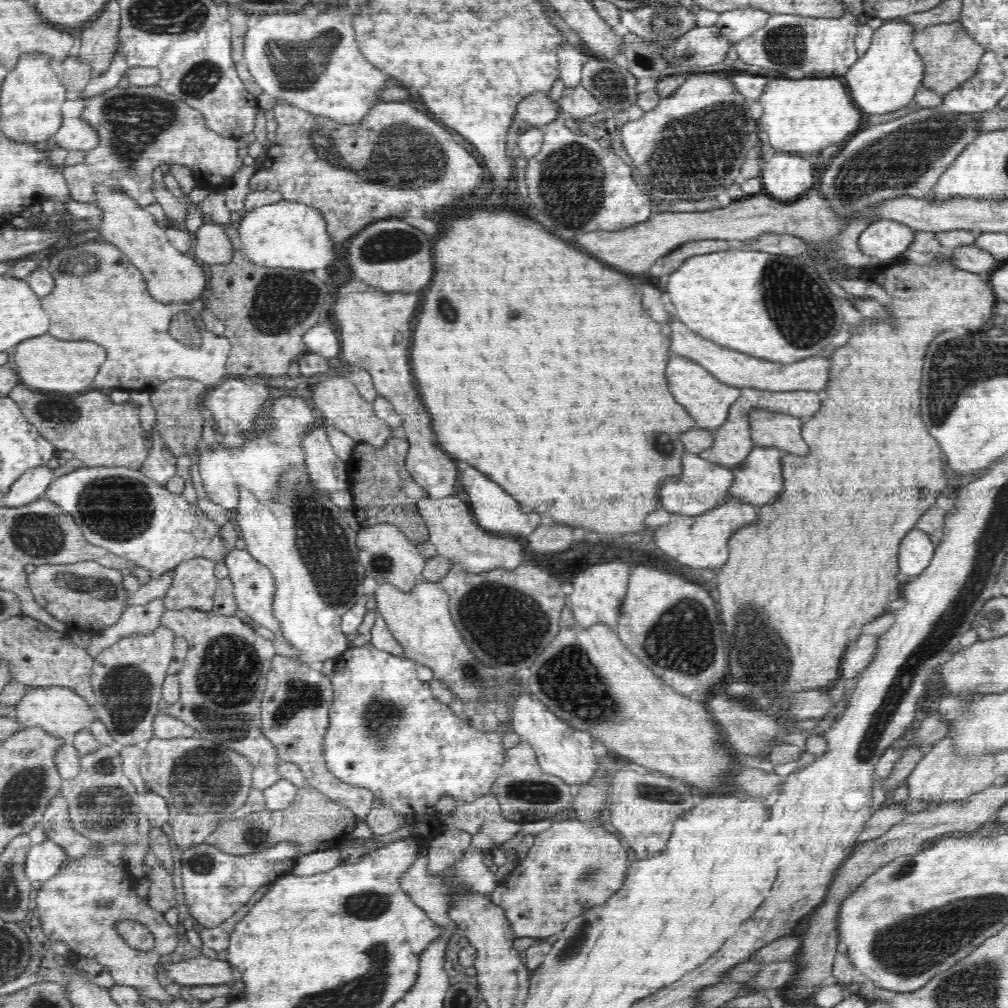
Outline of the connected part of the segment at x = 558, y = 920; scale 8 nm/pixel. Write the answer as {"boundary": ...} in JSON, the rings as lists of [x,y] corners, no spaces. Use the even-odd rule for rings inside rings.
{"boundary":[[[566,818],[535,835],[526,858],[501,882],[501,887],[494,888],[490,899],[504,909],[514,936],[545,940],[564,930],[584,910],[604,904],[620,890],[626,870],[626,848],[616,833],[588,821]]]}

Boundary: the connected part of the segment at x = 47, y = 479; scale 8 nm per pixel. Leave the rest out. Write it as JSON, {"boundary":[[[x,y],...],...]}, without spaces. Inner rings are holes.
{"boundary":[[[47,466],[28,470],[5,495],[4,508],[23,506],[42,498],[56,478]]]}

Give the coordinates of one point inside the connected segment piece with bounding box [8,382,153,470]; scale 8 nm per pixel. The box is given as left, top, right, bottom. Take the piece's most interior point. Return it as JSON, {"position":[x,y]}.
{"position":[99,432]}

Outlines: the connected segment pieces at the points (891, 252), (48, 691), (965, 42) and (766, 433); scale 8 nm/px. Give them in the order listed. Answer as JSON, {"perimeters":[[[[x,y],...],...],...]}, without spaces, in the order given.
{"perimeters":[[[[878,220],[870,223],[858,237],[856,247],[875,260],[875,263],[886,266],[892,259],[912,244],[916,230],[901,222]]],[[[64,686],[33,687],[15,704],[12,714],[23,728],[39,726],[60,738],[71,739],[79,730],[88,729],[97,718],[96,712],[85,698]]],[[[960,20],[952,24],[936,24],[917,28],[913,45],[925,66],[922,86],[936,94],[944,94],[944,96],[954,88],[962,86],[966,80],[970,80],[976,74],[980,60],[985,54],[983,46],[966,33]]],[[[754,407],[749,411],[750,436],[754,446],[776,447],[790,455],[808,454],[801,437],[804,418]]]]}

